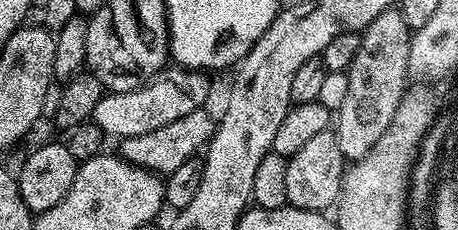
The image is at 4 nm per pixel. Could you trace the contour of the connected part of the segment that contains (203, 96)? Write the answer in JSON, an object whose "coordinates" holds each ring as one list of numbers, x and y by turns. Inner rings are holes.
{"coordinates":[[166,67,135,91,106,92,102,95,93,112,92,124,98,125,109,139,146,135,149,131,156,131,206,104,204,101,209,97,209,81,205,77,208,76,204,72,195,69]]}

